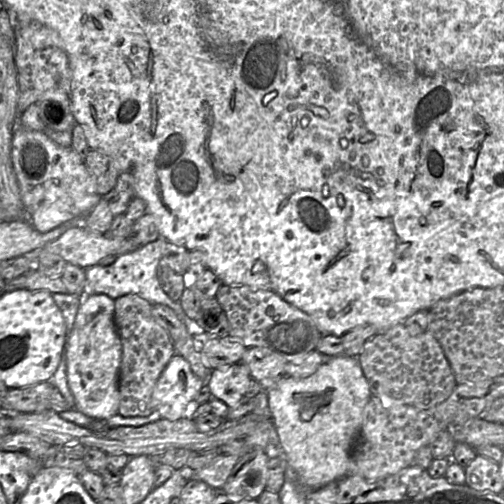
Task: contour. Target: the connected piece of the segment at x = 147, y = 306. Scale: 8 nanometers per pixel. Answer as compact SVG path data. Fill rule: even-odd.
M136 294L115 299L114 322L122 344L118 413L124 417L156 416L152 394L161 373L176 353L172 339L154 318L152 304Z

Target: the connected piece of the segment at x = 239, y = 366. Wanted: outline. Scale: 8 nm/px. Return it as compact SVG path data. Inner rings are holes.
M240 362L212 370L207 386L212 398L217 398L229 408L234 408L245 396L250 379L252 377L249 367Z

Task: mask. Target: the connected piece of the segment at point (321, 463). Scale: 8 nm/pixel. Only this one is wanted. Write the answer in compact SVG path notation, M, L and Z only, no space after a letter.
M341 355L327 358L311 376L301 379L285 376L266 393L269 418L277 430L282 455L302 485L314 491L354 472L352 452L361 429L364 408L372 396L356 357Z

